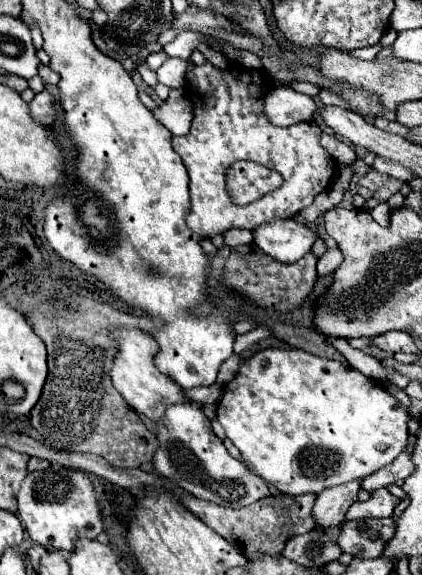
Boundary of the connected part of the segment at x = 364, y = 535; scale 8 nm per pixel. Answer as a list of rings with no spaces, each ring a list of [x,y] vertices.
[[[357,519],[345,521],[337,539],[343,553],[357,559],[375,559],[383,553],[385,543],[395,533],[393,519]]]

